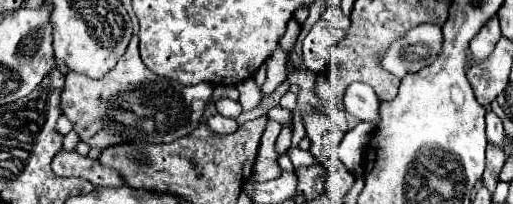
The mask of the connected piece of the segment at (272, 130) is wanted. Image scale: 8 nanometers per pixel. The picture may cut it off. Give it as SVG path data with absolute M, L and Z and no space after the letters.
M269 121L263 133L263 141L259 145L259 155L257 155L257 163L253 171L255 181L269 181L281 175L281 169L277 165L277 153L275 153L275 143L279 133L281 133L281 125Z

